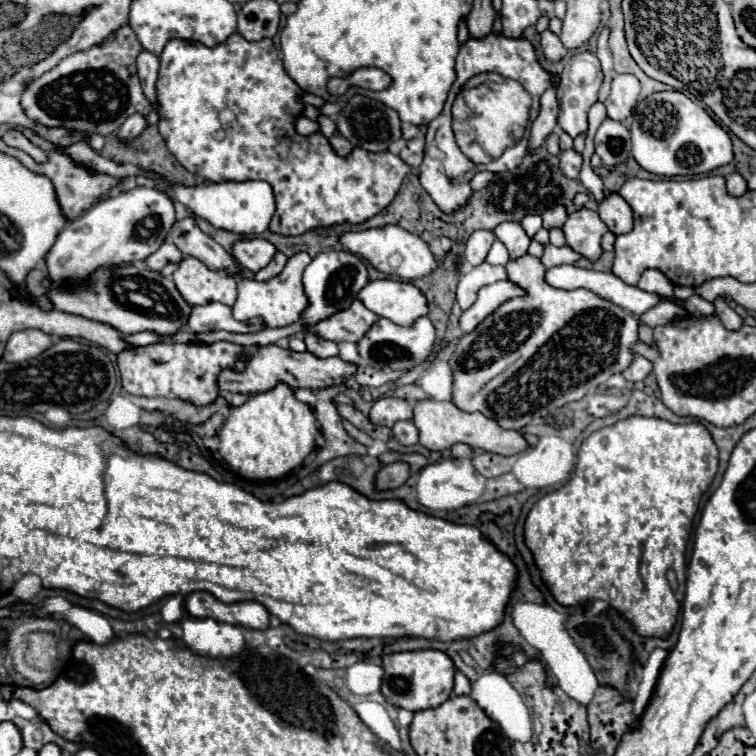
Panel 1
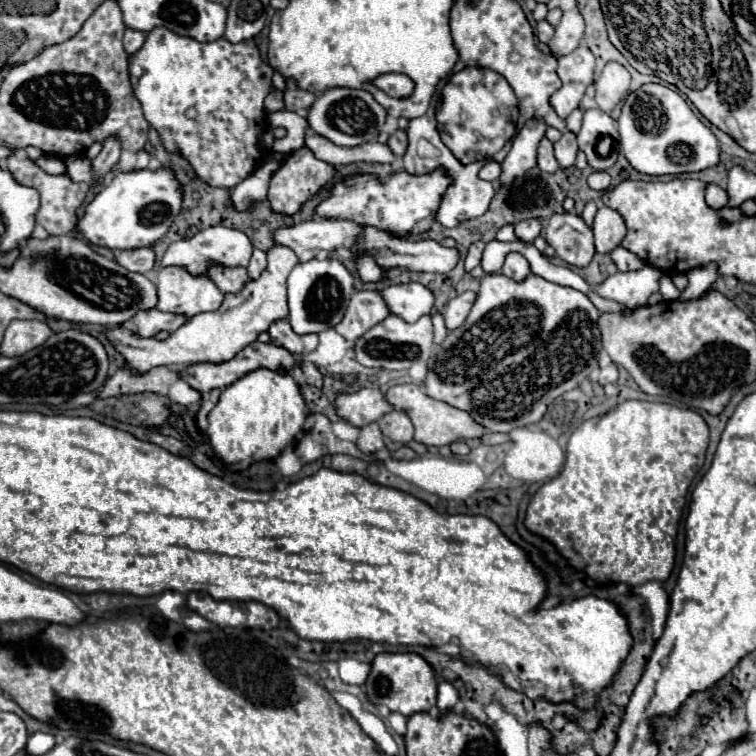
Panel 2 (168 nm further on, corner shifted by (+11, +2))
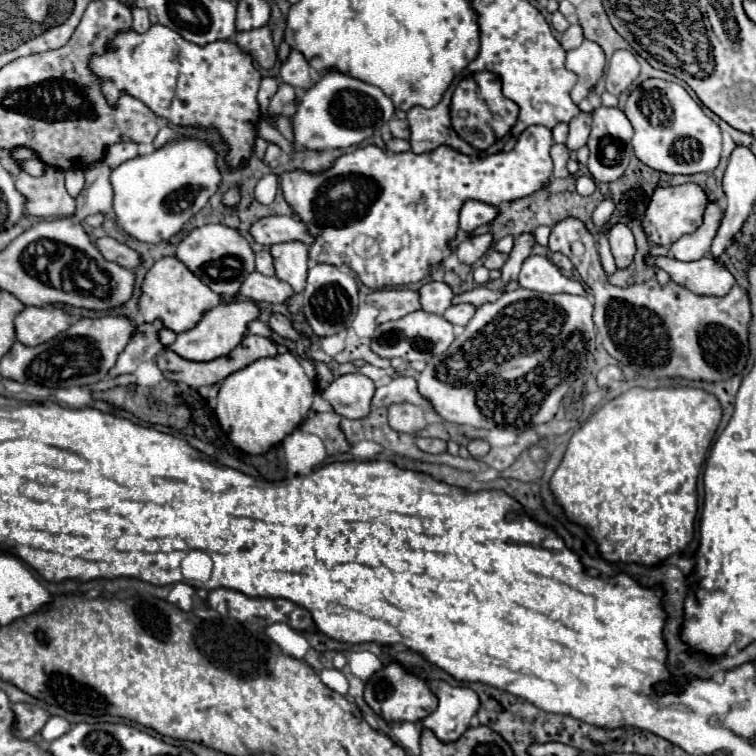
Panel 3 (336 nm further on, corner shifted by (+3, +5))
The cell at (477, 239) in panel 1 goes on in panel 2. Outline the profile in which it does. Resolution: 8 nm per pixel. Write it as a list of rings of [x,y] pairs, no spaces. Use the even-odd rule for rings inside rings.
[[[475,241],[475,243],[469,247],[467,257],[465,257],[465,271],[471,271],[475,265],[479,265],[479,261],[481,261],[481,253],[483,253],[483,247],[485,247],[483,241]]]

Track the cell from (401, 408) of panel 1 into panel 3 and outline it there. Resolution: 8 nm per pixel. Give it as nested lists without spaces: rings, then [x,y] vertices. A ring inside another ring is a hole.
[[[345,374],[335,378],[321,390],[321,396],[333,406],[339,416],[361,418],[371,410],[369,400],[373,398],[375,384],[363,374]]]

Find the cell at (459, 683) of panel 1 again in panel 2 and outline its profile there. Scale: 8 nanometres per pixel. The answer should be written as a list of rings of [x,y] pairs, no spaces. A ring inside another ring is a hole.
[[[445,679],[439,681],[439,687],[437,687],[437,689],[439,689],[439,695],[437,695],[437,707],[439,707],[439,713],[445,713],[445,711],[453,709],[455,703],[457,703],[457,699],[459,699],[457,689],[455,689],[449,681],[445,681]]]

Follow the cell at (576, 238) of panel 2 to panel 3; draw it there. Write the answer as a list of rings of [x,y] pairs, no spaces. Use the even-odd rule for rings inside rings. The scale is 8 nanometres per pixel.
[[[577,218],[563,220],[553,226],[549,236],[549,250],[561,252],[571,258],[585,286],[593,294],[593,322],[603,338],[603,348],[629,366],[637,374],[673,378],[683,376],[689,380],[721,382],[745,368],[749,356],[747,328],[751,308],[747,292],[733,286],[727,296],[693,296],[673,280],[661,286],[657,280],[633,284],[629,290],[609,284],[605,270],[599,262],[595,236]]]

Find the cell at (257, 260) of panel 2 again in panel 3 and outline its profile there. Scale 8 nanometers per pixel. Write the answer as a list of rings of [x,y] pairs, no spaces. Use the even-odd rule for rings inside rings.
[[[261,250],[257,252],[257,258],[255,258],[255,270],[263,276],[273,276],[275,270],[273,270],[273,258],[269,254],[269,250]]]

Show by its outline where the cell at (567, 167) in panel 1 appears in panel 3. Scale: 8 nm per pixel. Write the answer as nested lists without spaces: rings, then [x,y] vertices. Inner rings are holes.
[[[581,112],[579,116],[575,116],[569,122],[569,140],[567,140],[569,150],[577,150],[583,144],[587,144],[587,138],[589,138],[589,132],[591,132],[591,120],[593,120],[591,114]]]

